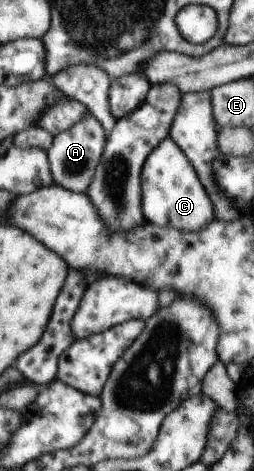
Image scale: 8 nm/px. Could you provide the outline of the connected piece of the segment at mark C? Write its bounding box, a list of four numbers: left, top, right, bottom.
[142,136,214,231]

